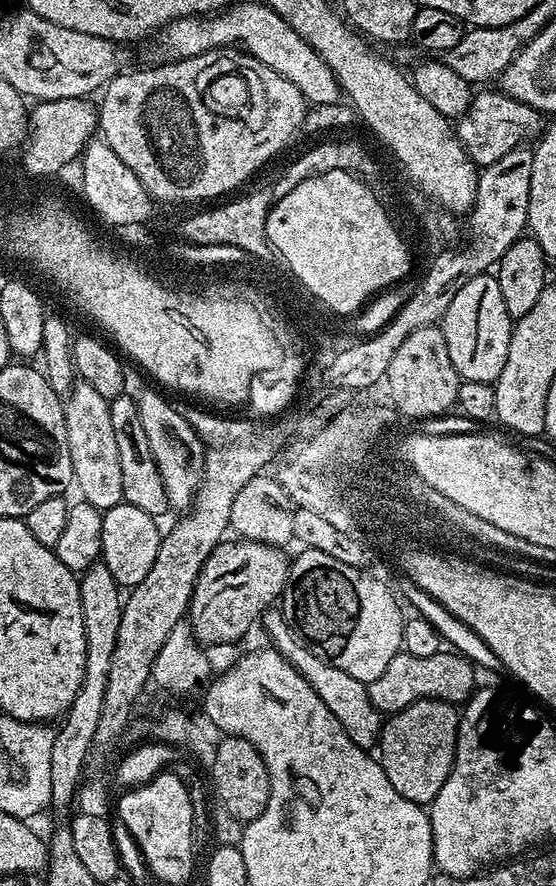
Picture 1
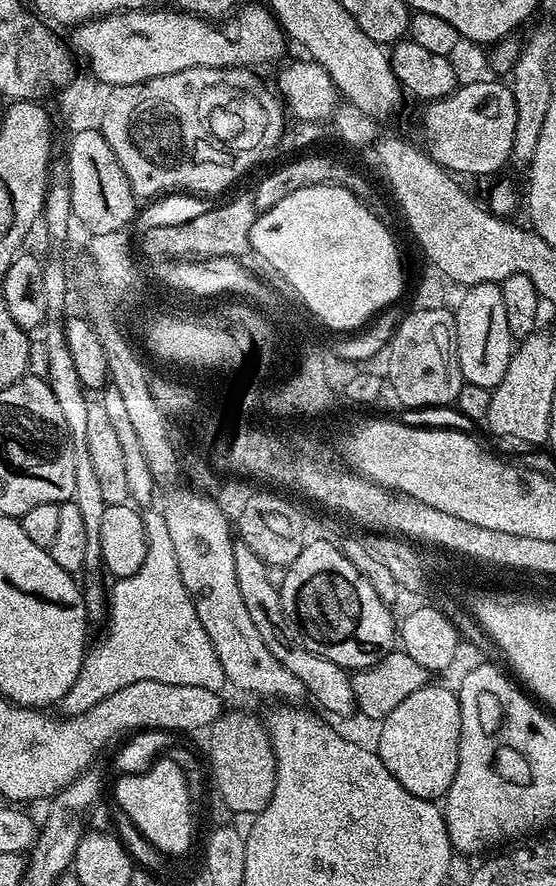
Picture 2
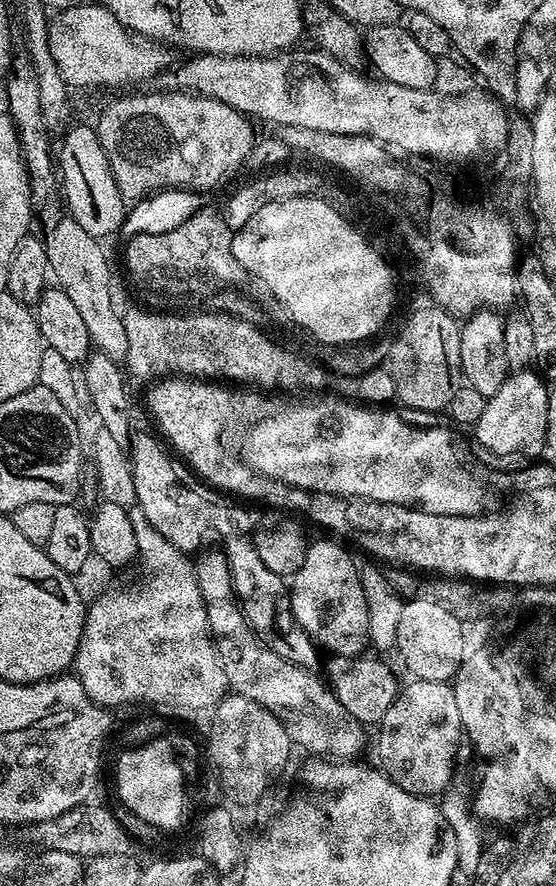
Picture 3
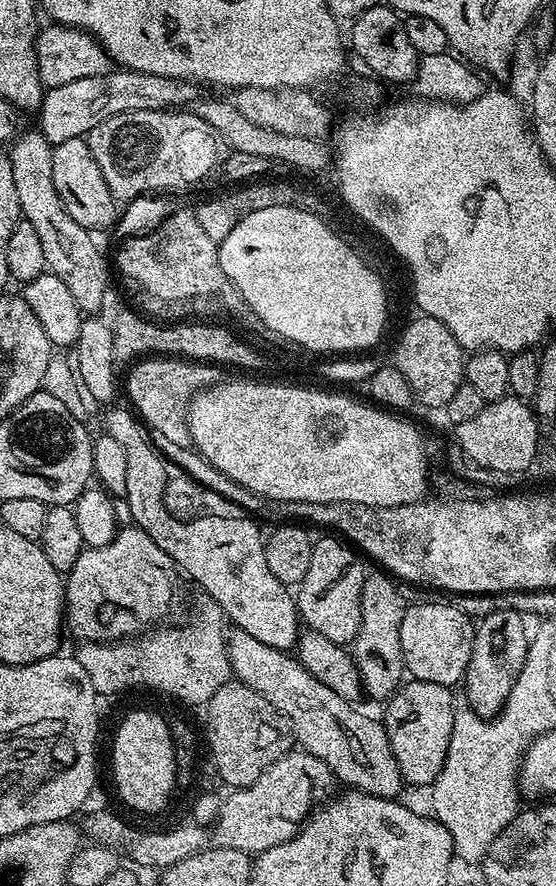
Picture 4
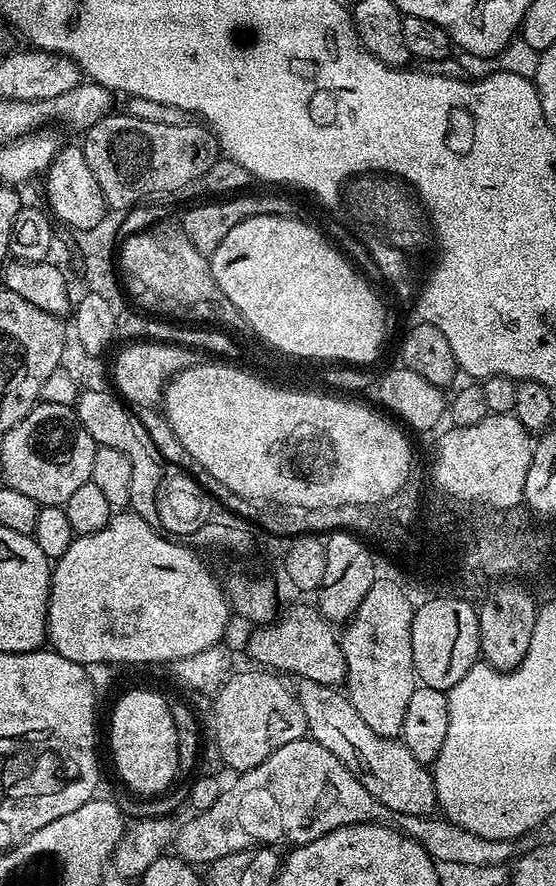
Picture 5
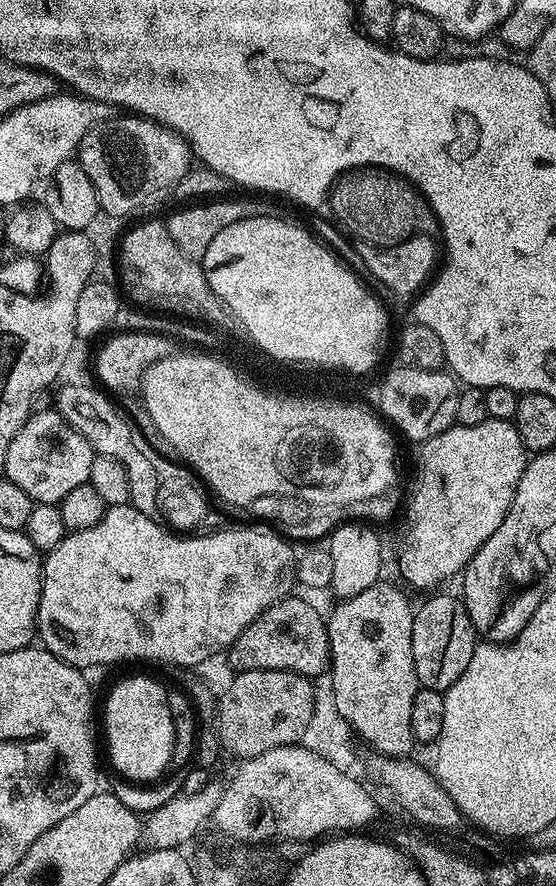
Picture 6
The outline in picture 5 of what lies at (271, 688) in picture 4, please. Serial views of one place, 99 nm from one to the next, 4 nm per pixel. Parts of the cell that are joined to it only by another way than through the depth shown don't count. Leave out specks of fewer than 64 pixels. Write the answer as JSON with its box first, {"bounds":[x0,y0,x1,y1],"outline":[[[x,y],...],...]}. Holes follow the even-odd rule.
{"bounds":[294,679,437,816],"outline":[[[301,679],[295,681],[294,691],[302,706],[302,714],[306,716],[307,735],[326,746],[334,758],[341,760],[350,774],[354,774],[354,778],[358,778],[358,782],[362,782],[362,786],[366,786],[366,790],[382,802],[382,806],[390,806],[390,810],[398,810],[402,814],[419,816],[430,816],[437,811],[436,787],[431,771],[420,764],[399,739],[374,734],[374,730],[362,722],[358,710],[354,710],[343,691]]]}

